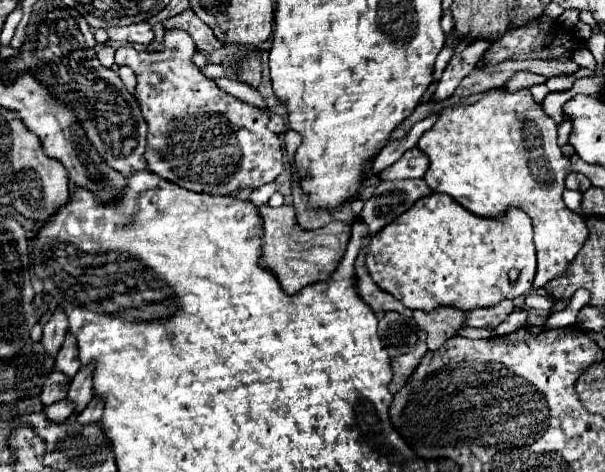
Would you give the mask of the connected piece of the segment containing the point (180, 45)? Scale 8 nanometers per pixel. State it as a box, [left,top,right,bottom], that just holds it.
[115,30,283,194]

